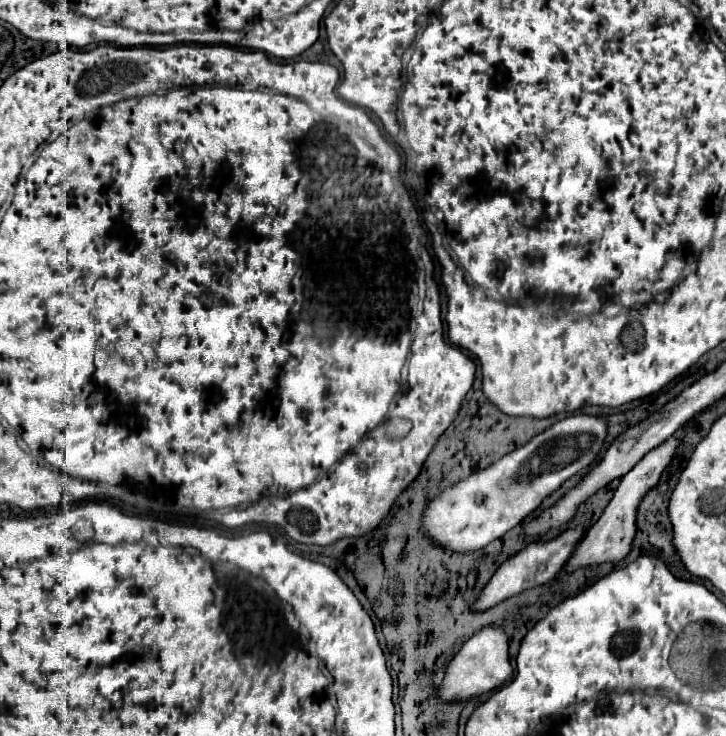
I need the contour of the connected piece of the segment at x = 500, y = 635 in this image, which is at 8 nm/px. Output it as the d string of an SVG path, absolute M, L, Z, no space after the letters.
M486 628L476 632L450 662L446 680L442 682L442 696L446 696L446 700L474 698L488 690L498 688L500 684L506 682L506 678L510 678L510 674L512 674L512 668L508 662L508 638L504 630Z

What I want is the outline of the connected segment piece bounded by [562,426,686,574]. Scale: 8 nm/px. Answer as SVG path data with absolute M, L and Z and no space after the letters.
M682 426L678 432L674 432L674 436L670 436L664 444L660 444L658 448L650 450L626 476L622 476L620 486L614 492L614 498L610 500L610 504L606 506L606 510L602 512L600 520L596 524L592 524L592 528L588 530L588 534L582 538L582 542L576 546L576 550L572 552L568 564L564 566L562 572L570 574L576 572L578 568L586 568L592 564L604 564L604 562L622 562L630 550L632 550L632 540L636 534L636 510L638 504L642 502L642 498L648 494L648 490L652 486L656 486L656 482L660 480L660 474L664 472L664 468L670 464L676 448L682 442L684 436L684 428Z

